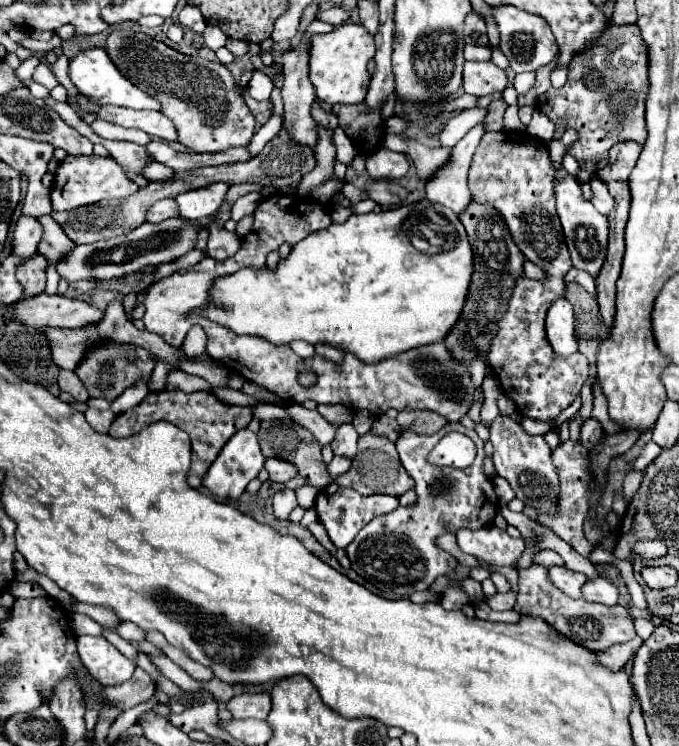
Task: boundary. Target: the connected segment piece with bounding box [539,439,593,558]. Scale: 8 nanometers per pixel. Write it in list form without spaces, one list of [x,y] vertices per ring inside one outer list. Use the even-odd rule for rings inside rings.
[[[565,441],[553,451],[553,465],[559,475],[559,485],[561,485],[561,495],[557,503],[557,513],[539,513],[539,525],[545,525],[553,533],[557,533],[563,541],[567,542],[575,551],[583,557],[588,558],[593,549],[593,545],[587,541],[583,531],[583,523],[589,509],[589,483],[591,475],[587,469],[587,451],[575,441]]]

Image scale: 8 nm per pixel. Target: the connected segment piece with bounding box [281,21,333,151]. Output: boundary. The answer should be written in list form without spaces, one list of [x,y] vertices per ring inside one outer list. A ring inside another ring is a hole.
[[[313,21],[299,45],[299,53],[285,53],[283,55],[283,87],[281,87],[281,99],[285,105],[285,113],[283,113],[283,131],[287,131],[287,135],[291,135],[291,139],[295,139],[295,143],[299,143],[301,147],[311,147],[311,151],[315,151],[317,143],[319,143],[319,131],[317,131],[317,123],[311,117],[311,105],[315,101],[315,89],[311,87],[309,75],[307,75],[307,37],[313,33],[329,33],[333,31],[333,25],[323,23],[323,21]]]

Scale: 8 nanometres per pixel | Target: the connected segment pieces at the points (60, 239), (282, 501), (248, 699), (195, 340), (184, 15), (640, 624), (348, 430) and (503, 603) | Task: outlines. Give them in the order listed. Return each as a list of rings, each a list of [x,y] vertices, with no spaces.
[[[51,215],[39,217],[39,223],[43,227],[43,239],[39,243],[39,251],[43,255],[47,255],[47,259],[51,259],[51,263],[57,263],[59,259],[63,259],[67,255],[67,251],[71,251],[75,247],[75,243],[63,233],[59,223],[53,221]]]
[[[283,489],[273,495],[273,513],[277,519],[287,519],[295,507],[297,507],[297,497],[293,489]]]
[[[255,693],[255,695],[235,695],[227,709],[231,711],[233,719],[267,719],[271,711],[271,697],[269,693]]]
[[[193,326],[183,343],[183,349],[189,357],[197,357],[205,351],[205,341],[207,341],[207,337],[201,331],[201,327]]]
[[[186,5],[181,10],[178,19],[181,25],[192,29],[200,35],[203,33],[207,25],[200,10],[191,5]]]
[[[637,617],[634,621],[637,635],[643,641],[647,641],[651,635],[651,631],[653,631],[653,623],[651,623],[651,621],[647,621],[647,619],[643,619],[643,617]]]
[[[343,423],[337,427],[337,433],[335,433],[335,439],[331,443],[333,447],[333,453],[335,455],[345,455],[345,457],[355,457],[355,451],[357,451],[357,431],[351,423]]]
[[[507,591],[507,593],[495,593],[495,595],[487,597],[485,601],[493,611],[503,611],[503,609],[513,609],[515,599],[517,599],[517,595],[513,591]]]

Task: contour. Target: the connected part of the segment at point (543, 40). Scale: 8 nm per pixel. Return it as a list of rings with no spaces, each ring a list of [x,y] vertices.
[[[499,5],[499,7],[491,7],[491,15],[497,23],[499,29],[499,49],[505,53],[505,57],[509,59],[509,67],[515,73],[523,73],[523,71],[535,71],[541,65],[547,65],[555,55],[557,55],[557,43],[555,43],[555,35],[549,29],[549,23],[533,13],[527,13],[523,9],[511,7],[511,5]]]

